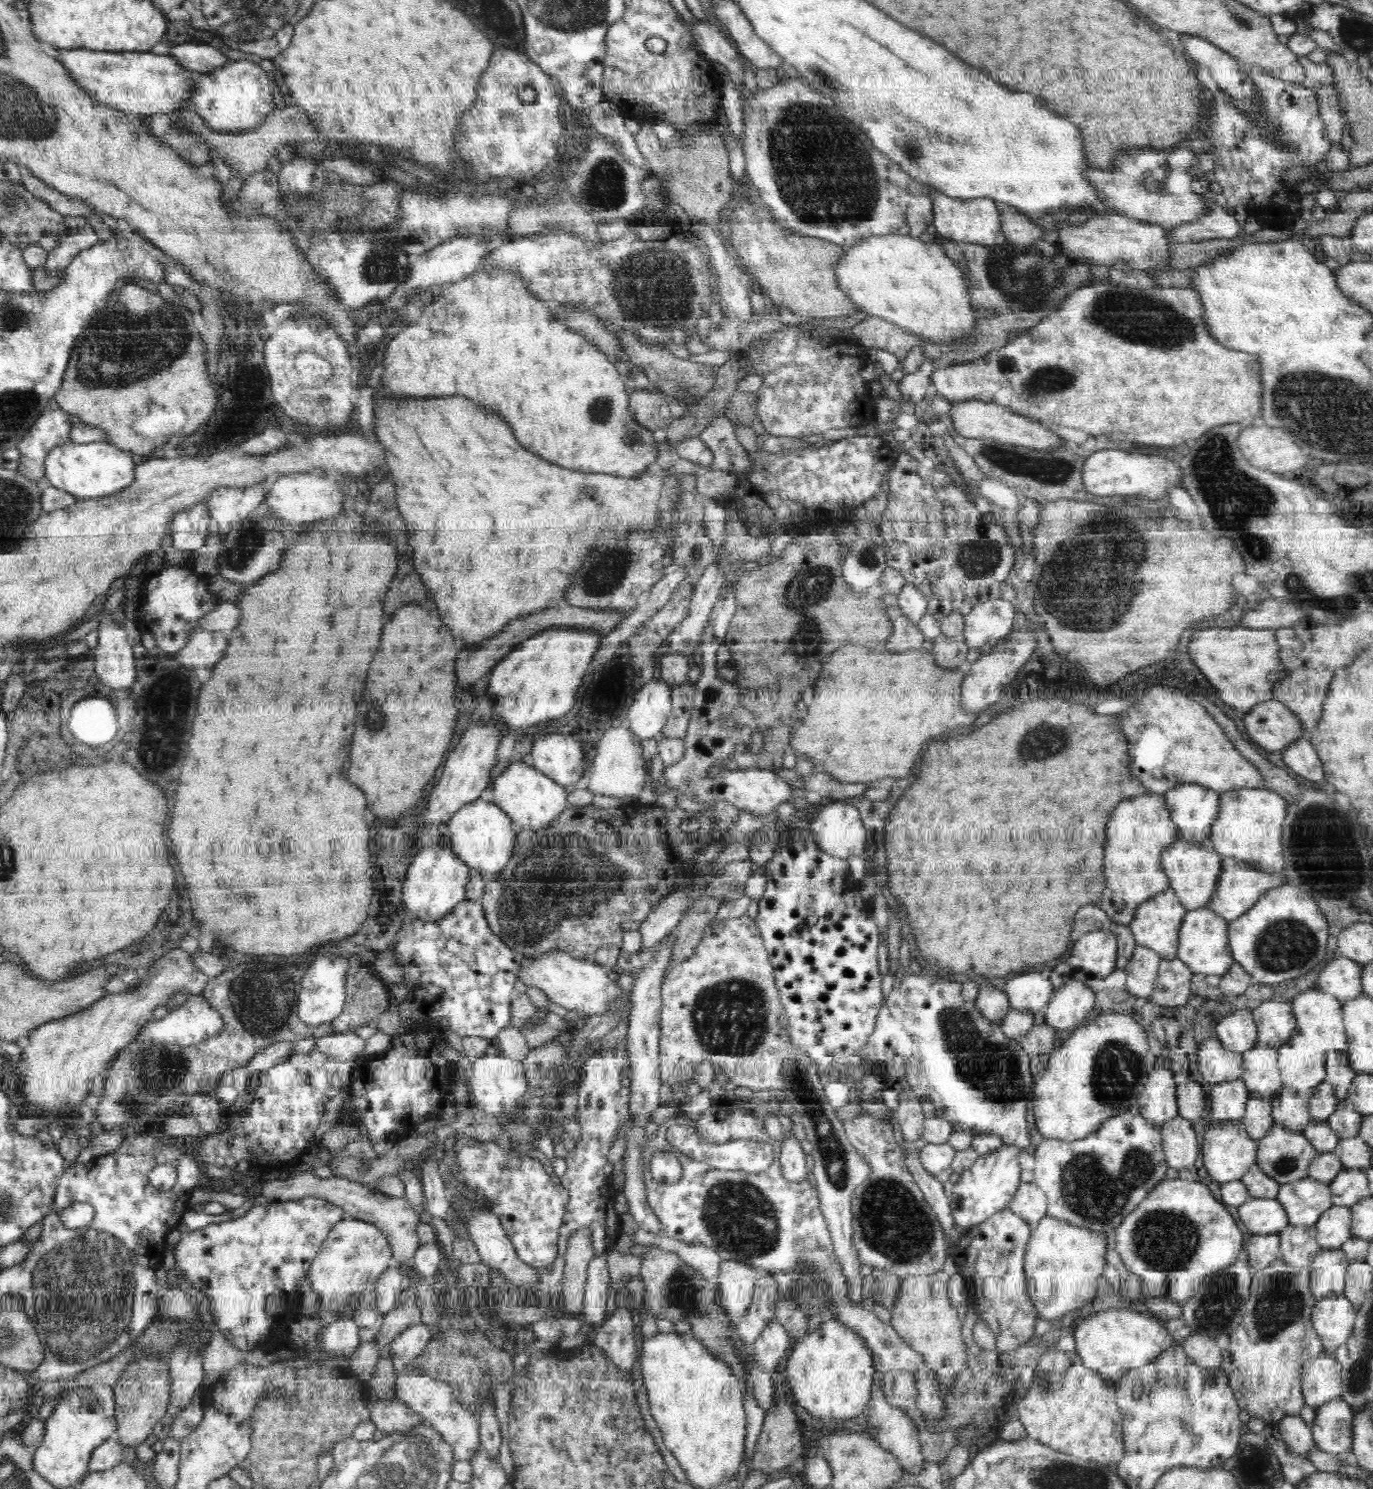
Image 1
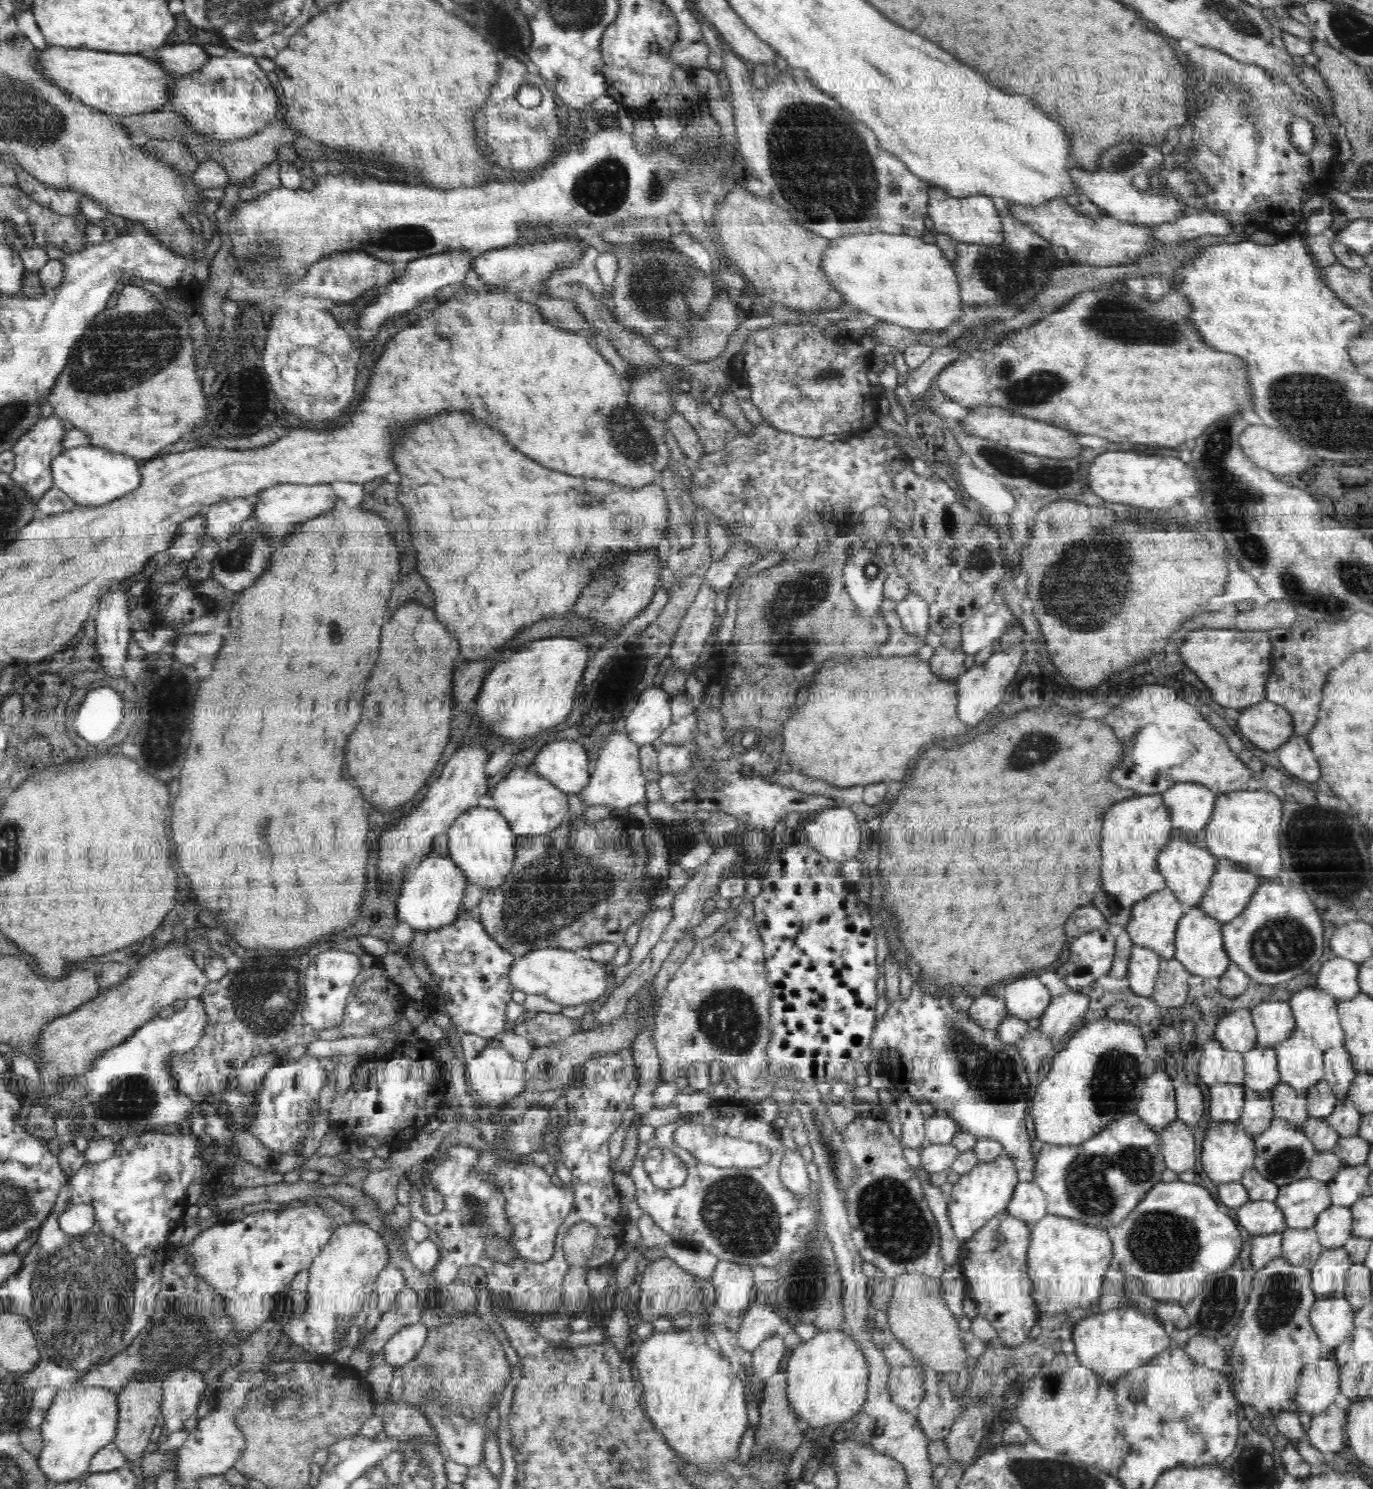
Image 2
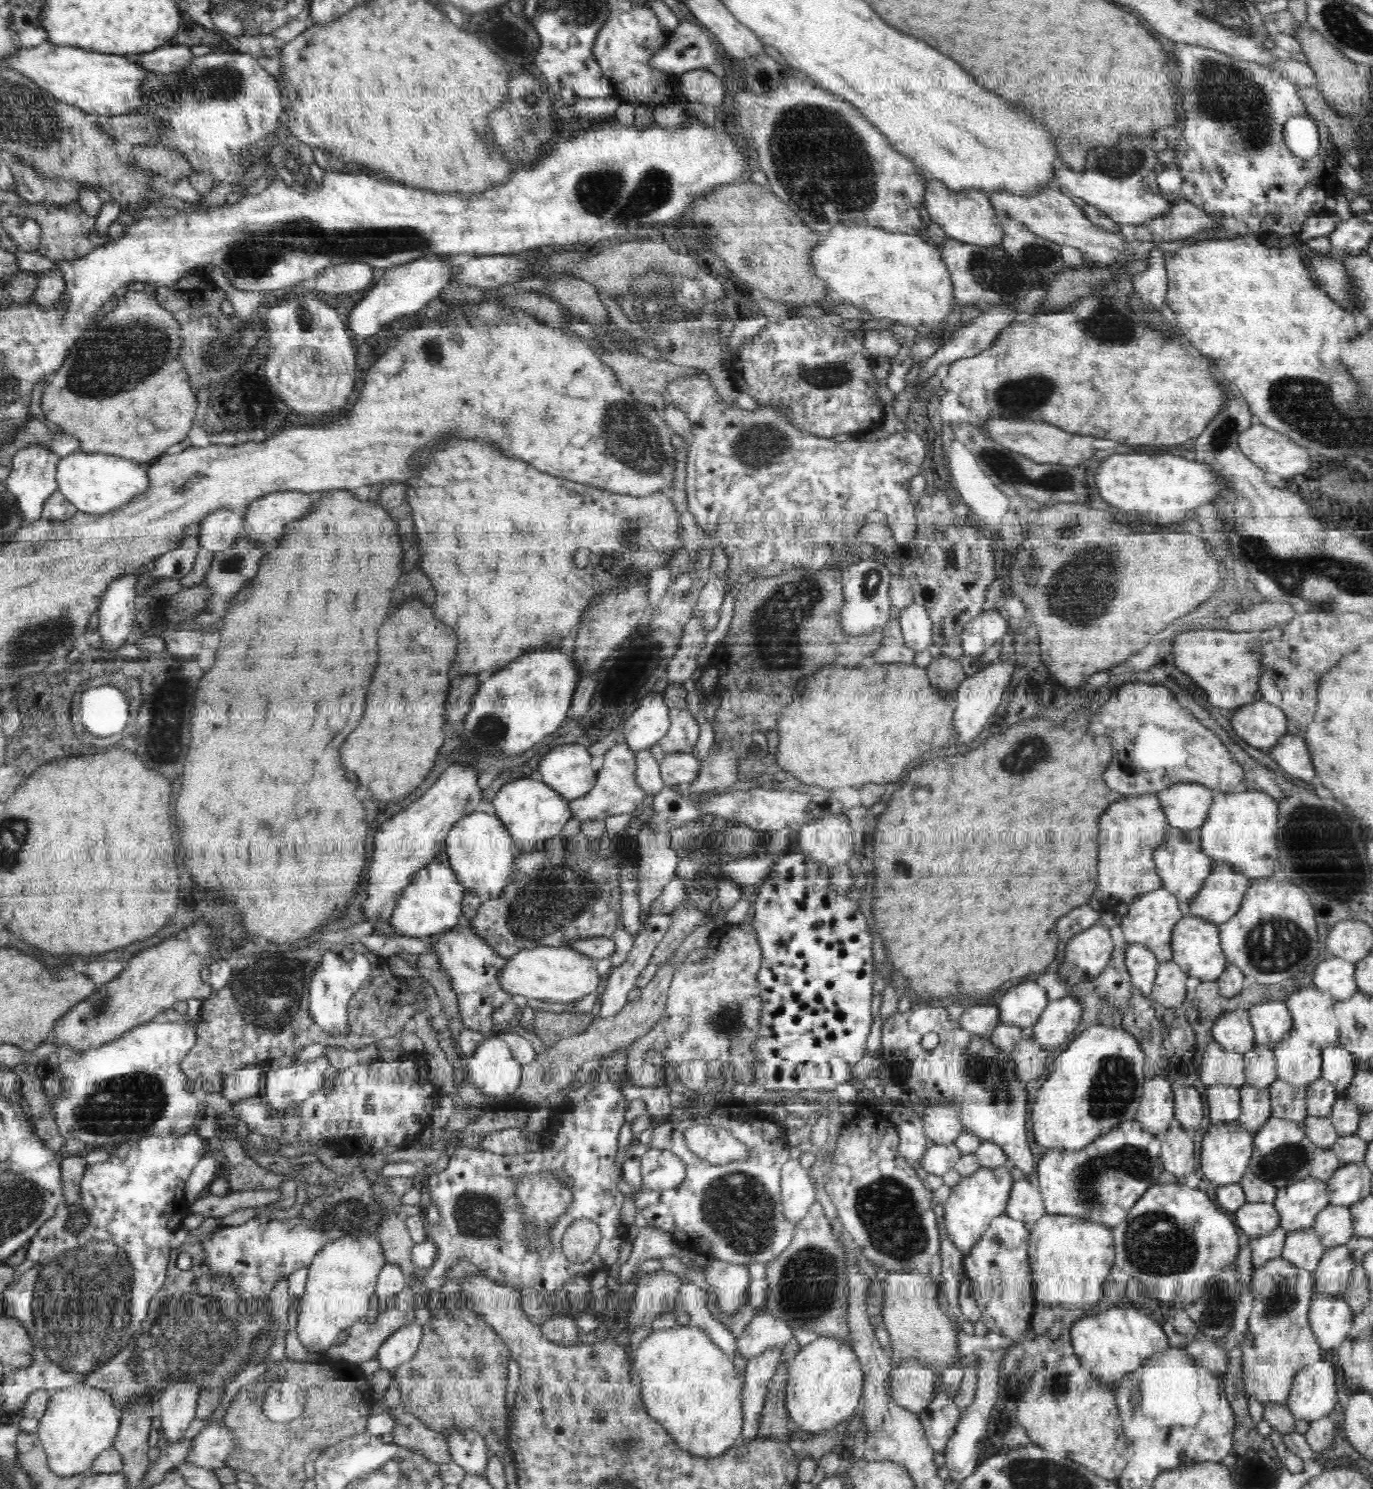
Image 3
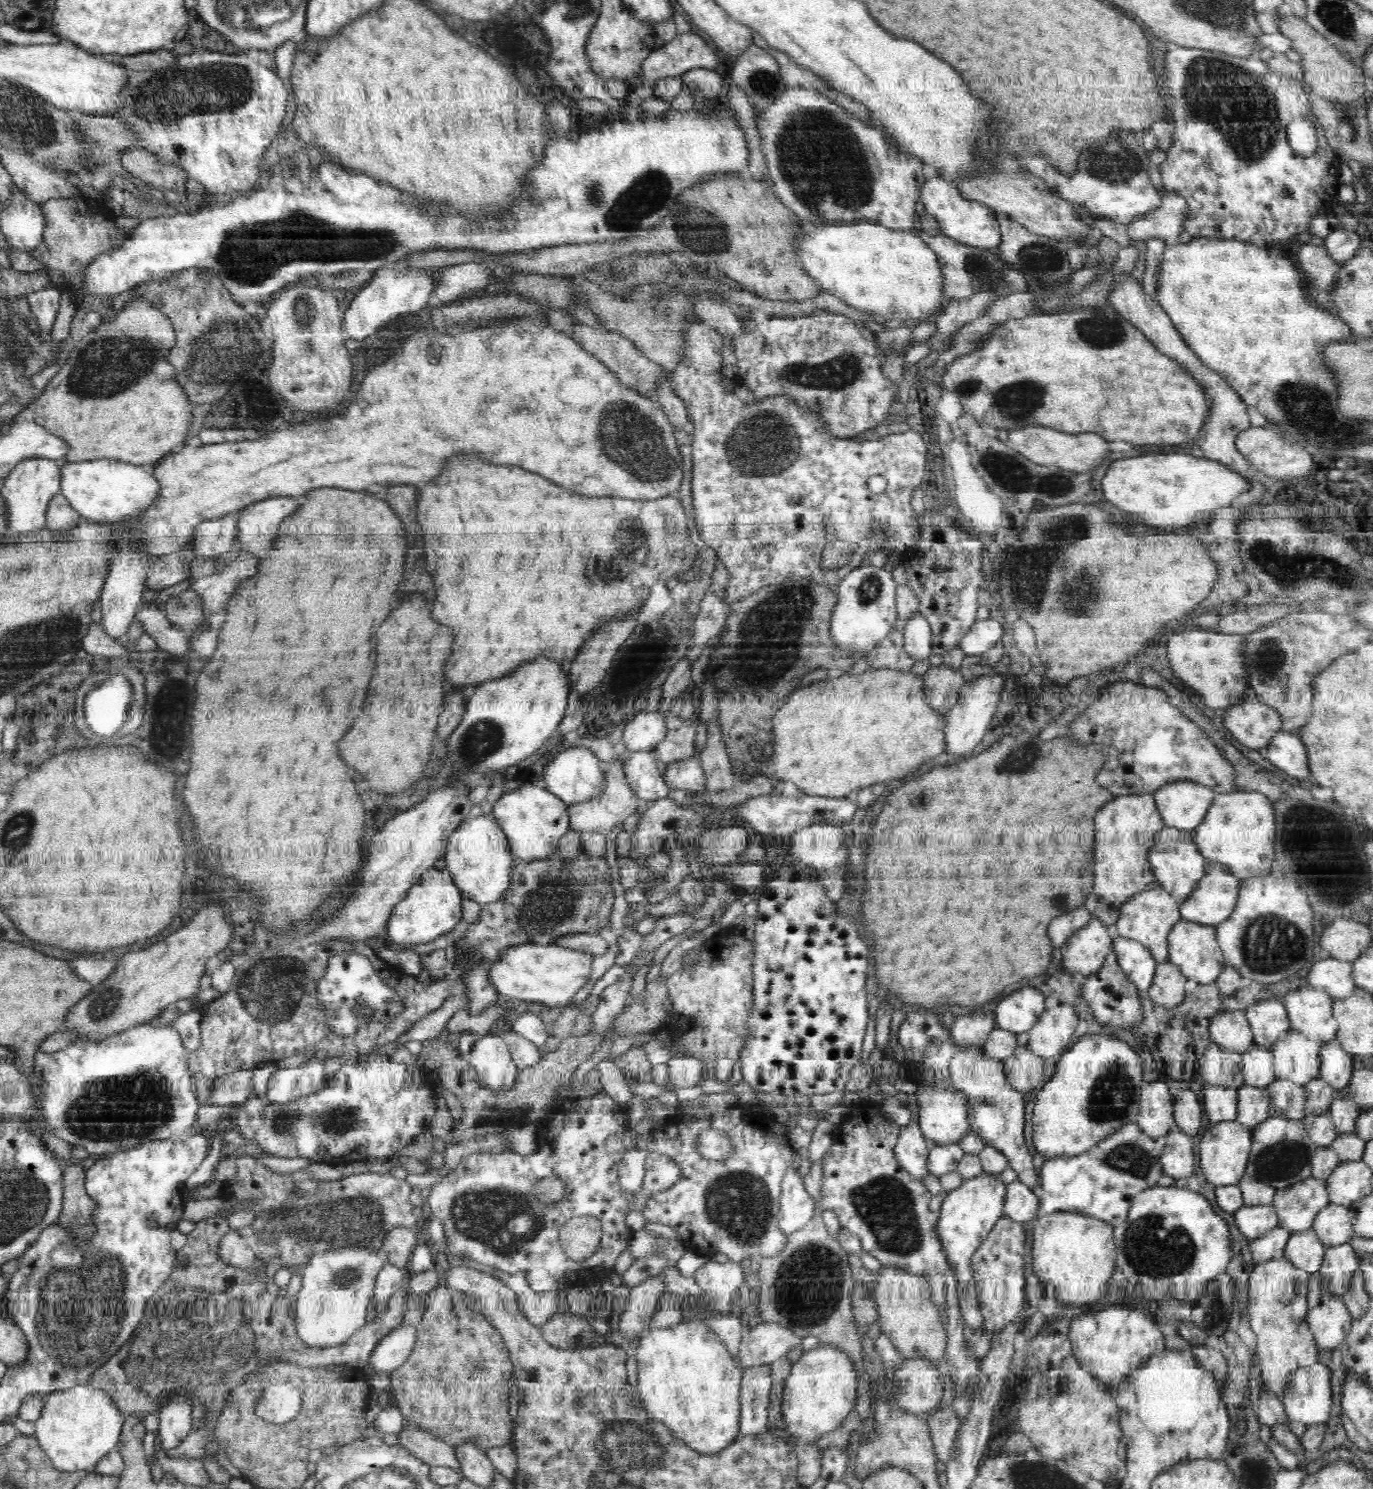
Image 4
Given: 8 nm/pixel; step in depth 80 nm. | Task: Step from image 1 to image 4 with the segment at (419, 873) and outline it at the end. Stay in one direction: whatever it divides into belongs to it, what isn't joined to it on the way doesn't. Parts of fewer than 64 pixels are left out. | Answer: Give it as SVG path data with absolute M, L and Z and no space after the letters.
M427 869L419 877L419 881L408 890L402 902L396 904L387 922L383 938L389 947L416 946L432 942L439 936L450 932L461 921L463 894L454 884L450 871L438 872Z

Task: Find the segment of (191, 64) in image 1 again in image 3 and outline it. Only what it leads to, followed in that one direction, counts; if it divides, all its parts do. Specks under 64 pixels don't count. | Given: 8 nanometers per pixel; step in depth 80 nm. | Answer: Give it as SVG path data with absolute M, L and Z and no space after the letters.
M168 44L152 52L143 52L133 57L145 70L155 73L176 73L191 65L194 56L190 47Z

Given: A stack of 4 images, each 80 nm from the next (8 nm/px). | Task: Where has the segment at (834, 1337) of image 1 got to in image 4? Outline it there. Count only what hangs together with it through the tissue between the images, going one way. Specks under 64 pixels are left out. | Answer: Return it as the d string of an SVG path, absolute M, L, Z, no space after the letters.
M834 1345L804 1351L796 1364L791 1364L782 1396L781 1433L789 1441L802 1438L816 1442L826 1432L838 1429L844 1418L854 1410L856 1402L856 1369L852 1370L850 1356Z

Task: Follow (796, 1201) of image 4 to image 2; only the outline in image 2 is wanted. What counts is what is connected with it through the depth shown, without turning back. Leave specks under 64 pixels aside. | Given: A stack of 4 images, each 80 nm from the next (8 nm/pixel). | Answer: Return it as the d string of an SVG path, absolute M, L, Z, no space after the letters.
M786 1149L784 1156L778 1162L780 1162L779 1176L782 1185L786 1186L788 1190L793 1190L794 1194L798 1194L798 1197L812 1196L811 1180L806 1170L806 1161L799 1151Z

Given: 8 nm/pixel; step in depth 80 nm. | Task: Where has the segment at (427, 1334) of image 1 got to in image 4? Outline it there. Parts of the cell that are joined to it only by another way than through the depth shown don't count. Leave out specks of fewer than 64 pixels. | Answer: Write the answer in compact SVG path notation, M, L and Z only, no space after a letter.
M402 1325L390 1331L367 1358L368 1366L375 1374L388 1373L396 1370L406 1362L416 1342L416 1328Z

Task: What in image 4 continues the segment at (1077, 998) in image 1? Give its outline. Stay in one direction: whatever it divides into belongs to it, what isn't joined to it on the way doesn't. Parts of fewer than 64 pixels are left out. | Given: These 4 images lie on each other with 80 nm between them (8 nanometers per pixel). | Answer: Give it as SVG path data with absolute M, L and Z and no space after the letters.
M1058 1004L1044 1010L1028 1033L1028 1049L1044 1059L1062 1055L1071 1046L1078 1024L1078 1013L1072 1004Z

